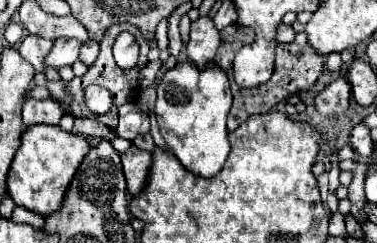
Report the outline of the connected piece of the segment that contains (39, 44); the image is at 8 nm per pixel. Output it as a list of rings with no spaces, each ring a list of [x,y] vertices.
[[[26,35],[22,43],[18,45],[18,53],[26,61],[30,61],[36,71],[44,71],[42,61],[46,59],[46,53],[50,53],[50,49],[52,49],[52,41],[36,37],[36,35]]]

